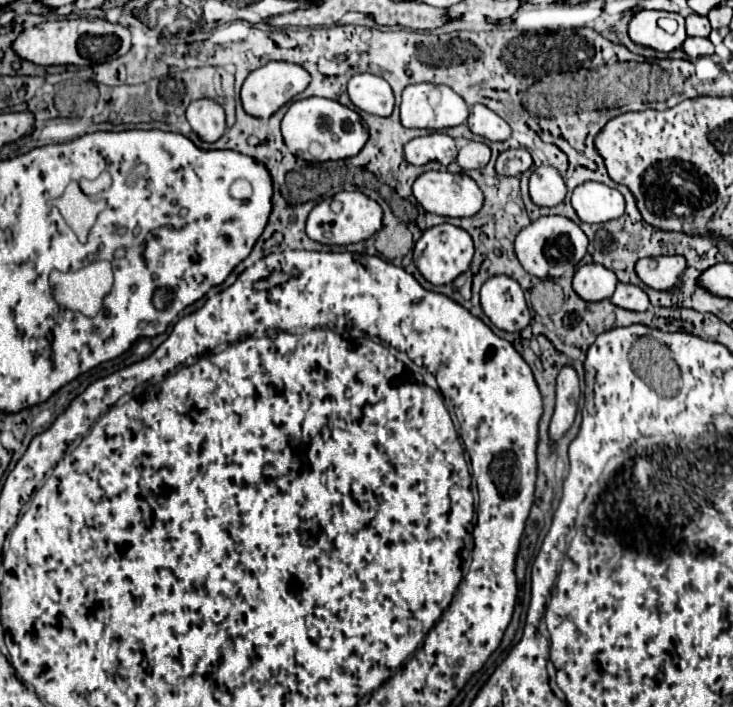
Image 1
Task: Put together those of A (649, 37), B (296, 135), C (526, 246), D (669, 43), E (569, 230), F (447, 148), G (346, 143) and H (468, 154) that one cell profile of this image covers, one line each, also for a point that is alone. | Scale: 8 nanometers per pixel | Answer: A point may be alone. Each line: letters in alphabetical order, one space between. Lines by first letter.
A D
B G
C E
F
H

